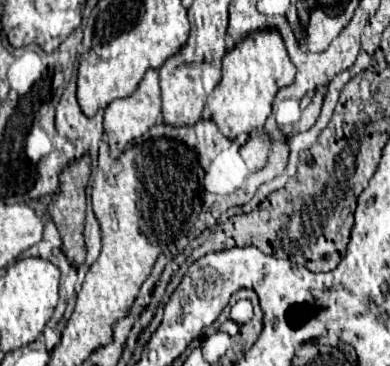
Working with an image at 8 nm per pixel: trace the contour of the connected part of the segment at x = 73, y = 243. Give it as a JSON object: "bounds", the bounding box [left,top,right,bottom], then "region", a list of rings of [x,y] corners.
{"bounds":[48,155,90,265],"region":[[[84,155],[78,161],[70,163],[68,169],[60,175],[60,191],[54,195],[52,203],[48,205],[48,211],[52,215],[52,221],[56,223],[60,235],[62,235],[62,251],[70,259],[72,265],[82,265],[86,257],[84,249],[84,211],[86,211],[86,185],[90,177],[90,157]]]}

